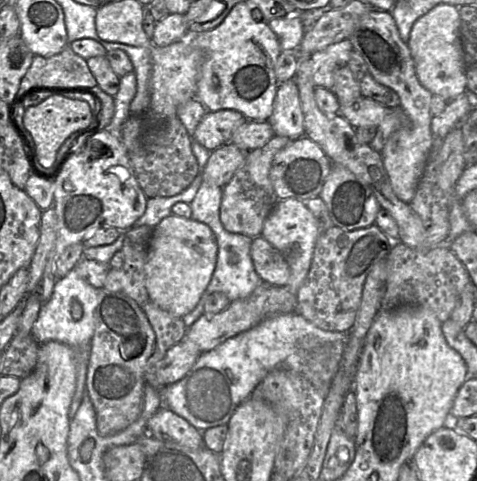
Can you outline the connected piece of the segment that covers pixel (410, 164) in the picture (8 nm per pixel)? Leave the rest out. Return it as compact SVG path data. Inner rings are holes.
M370 9L360 18L349 39L353 49L365 60L374 79L398 94L400 108L409 120L407 125L390 135L381 152L395 195L409 204L415 196L433 144L430 113L433 95L419 82L408 44L401 39L390 12Z

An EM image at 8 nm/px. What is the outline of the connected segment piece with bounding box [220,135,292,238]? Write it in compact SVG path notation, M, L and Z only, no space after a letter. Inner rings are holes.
M274 136L264 146L247 153L243 165L223 187L220 205L220 221L226 231L255 238L261 236L263 225L279 201L270 180L270 168L276 154L292 140Z

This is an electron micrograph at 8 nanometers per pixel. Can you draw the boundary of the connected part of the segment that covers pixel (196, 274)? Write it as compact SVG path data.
M171 214L154 228L145 263L149 301L175 317L184 317L198 304L216 267L218 245L206 224Z

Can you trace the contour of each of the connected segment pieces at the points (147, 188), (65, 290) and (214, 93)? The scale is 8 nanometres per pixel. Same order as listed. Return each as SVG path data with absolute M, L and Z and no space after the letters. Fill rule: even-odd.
M130 115L118 135L128 151L138 184L148 199L175 196L197 176L198 162L191 148L192 138L177 116Z
M73 268L63 278L58 278L51 299L41 305L39 315L31 328L32 336L40 343L58 341L72 347L75 351L77 367L76 389L68 411L72 420L82 402L86 388L86 374L90 356L90 344L95 331L95 310L98 304L98 289L84 281ZM78 300L83 307L83 315L75 320L71 314L71 303Z
M247 1L236 4L223 22L212 30L200 32L191 38L204 54L196 84L196 98L208 111L231 109L240 112L247 120L268 121L270 118L278 89L275 65L282 50L276 34L268 22L262 18L258 9L251 9Z

